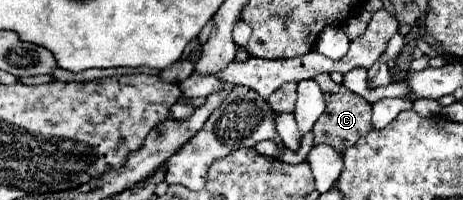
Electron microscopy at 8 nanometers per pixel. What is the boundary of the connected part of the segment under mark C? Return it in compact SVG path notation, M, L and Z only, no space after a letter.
M320 73L314 79L318 81L318 85L324 93L324 99L326 99L326 113L314 123L314 145L326 143L326 145L334 147L334 151L344 153L344 149L352 147L362 135L368 135L374 129L372 105L364 97L346 89L342 83L334 83L328 73Z

